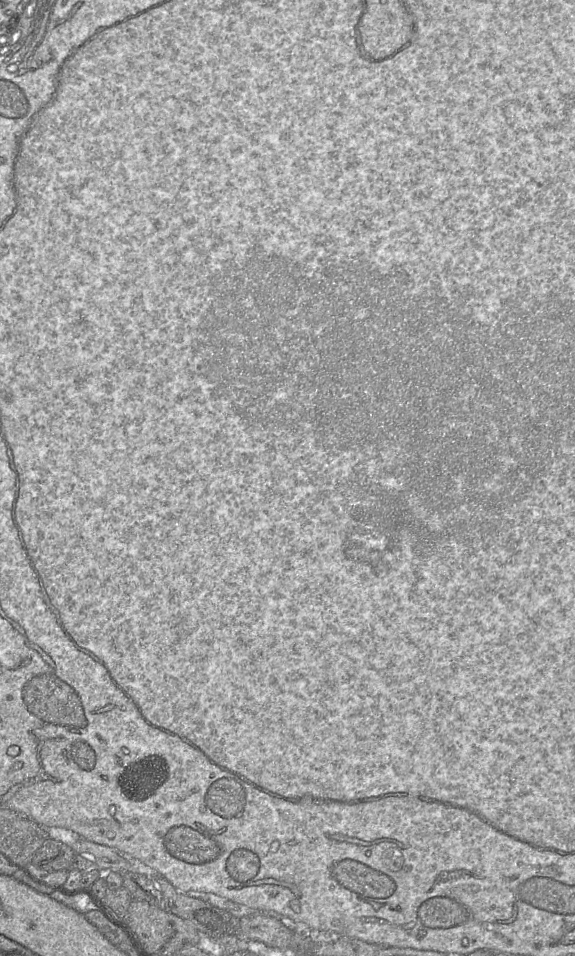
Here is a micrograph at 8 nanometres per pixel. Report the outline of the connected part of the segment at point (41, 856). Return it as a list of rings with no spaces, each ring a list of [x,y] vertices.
[[[49,838],[35,852],[31,863],[47,871],[69,870],[75,855],[71,846]]]

